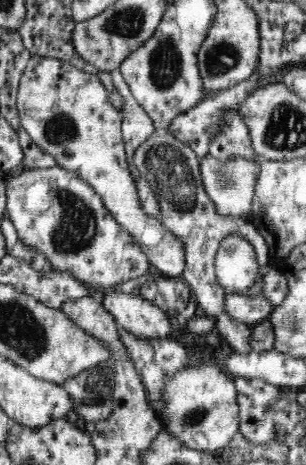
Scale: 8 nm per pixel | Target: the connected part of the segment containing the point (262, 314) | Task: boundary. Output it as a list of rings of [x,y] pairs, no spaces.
[[[262,291],[254,296],[227,292],[226,305],[228,305],[229,314],[235,320],[251,325],[268,320],[270,313],[275,309],[269,297],[264,296]]]

